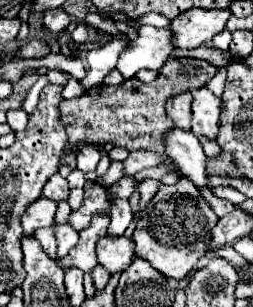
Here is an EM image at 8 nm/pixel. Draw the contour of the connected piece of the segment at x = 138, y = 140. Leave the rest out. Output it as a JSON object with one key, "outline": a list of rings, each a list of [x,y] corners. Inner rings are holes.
{"outline":[[[170,57],[164,67],[158,71],[158,77],[152,83],[142,83],[140,79],[132,77],[124,81],[120,87],[92,87],[78,99],[68,99],[60,103],[62,121],[68,127],[70,143],[66,147],[66,157],[60,161],[60,175],[68,177],[68,173],[76,167],[72,147],[80,141],[90,145],[104,145],[112,143],[128,151],[152,151],[162,155],[164,153],[164,133],[174,129],[174,123],[168,119],[164,111],[164,103],[172,95],[180,95],[192,91],[196,87],[204,87],[220,69],[202,59],[190,57]]]}

